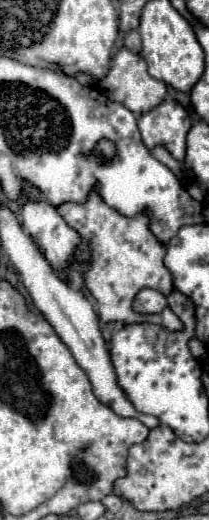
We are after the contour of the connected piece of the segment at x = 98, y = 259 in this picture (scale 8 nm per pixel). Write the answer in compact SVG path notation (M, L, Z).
M95 192L83 204L65 202L57 210L65 218L65 222L83 236L73 268L81 270L83 266L89 266L87 270L83 270L83 276L87 288L95 296L97 314L101 322L125 322L125 324L151 322L165 326L167 330L173 332L183 330L183 322L169 308L165 308L159 314L139 314L133 310L133 298L137 296L139 290L153 288L165 296L173 290L173 276L169 274L169 270L165 270L163 262L165 244L157 242L155 234L149 230L147 210L139 212L133 218L127 218L117 210L109 208Z

